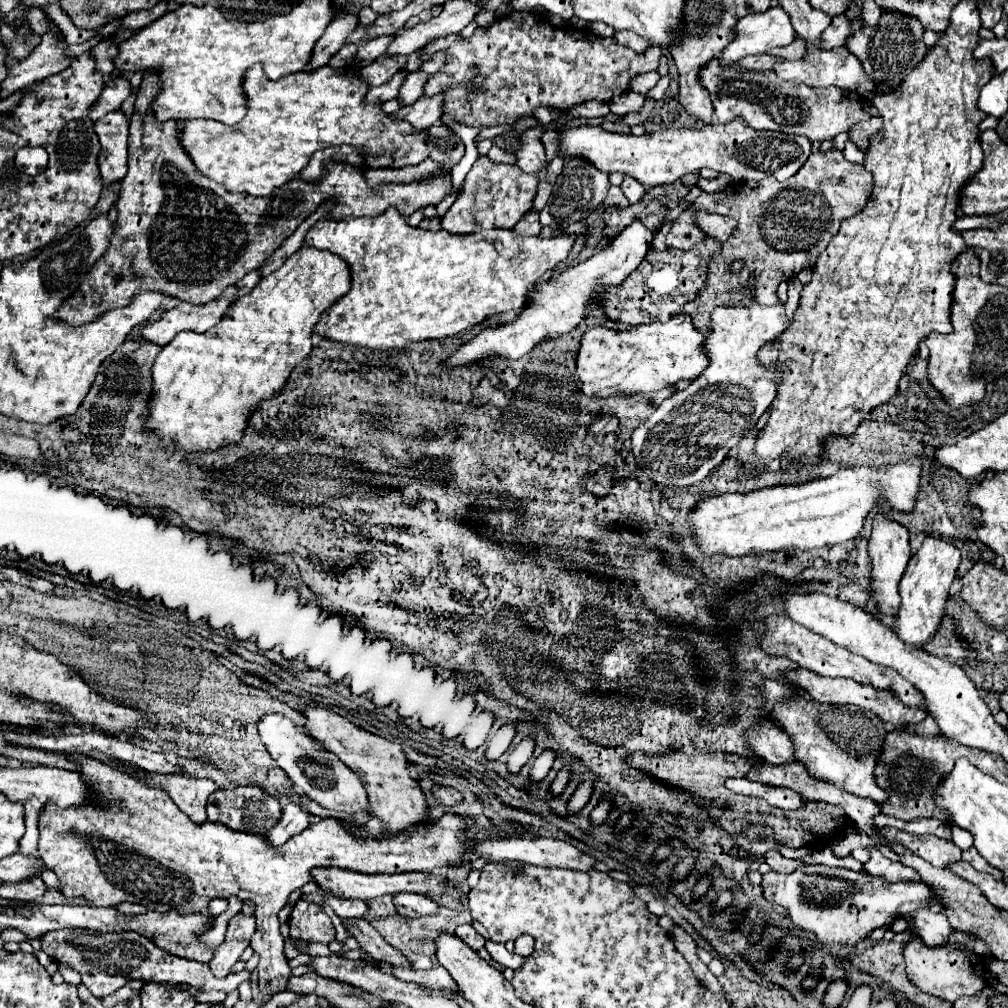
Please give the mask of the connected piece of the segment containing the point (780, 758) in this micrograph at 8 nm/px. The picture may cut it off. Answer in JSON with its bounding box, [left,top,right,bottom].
[746,720,796,764]

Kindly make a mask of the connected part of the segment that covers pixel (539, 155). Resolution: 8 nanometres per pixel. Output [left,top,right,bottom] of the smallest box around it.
[514,126,548,172]

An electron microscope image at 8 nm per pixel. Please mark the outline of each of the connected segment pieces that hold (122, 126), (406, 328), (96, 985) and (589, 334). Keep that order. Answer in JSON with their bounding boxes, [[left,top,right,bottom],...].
[[96,110,128,186],[304,208,576,350],[40,928,251,998],[576,314,708,398]]

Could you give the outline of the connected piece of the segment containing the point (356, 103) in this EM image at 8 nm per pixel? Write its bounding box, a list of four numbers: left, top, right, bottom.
[178,64,430,196]

